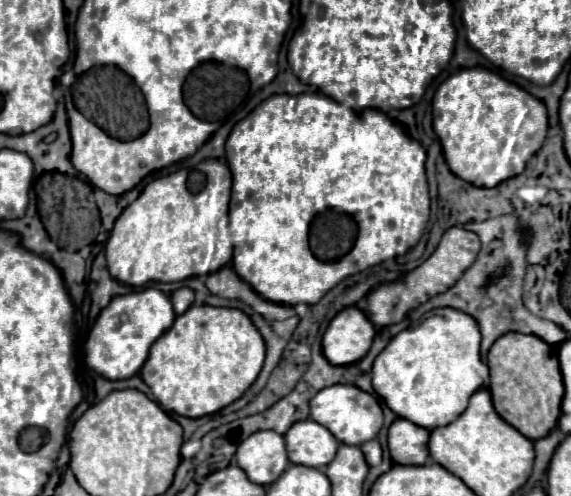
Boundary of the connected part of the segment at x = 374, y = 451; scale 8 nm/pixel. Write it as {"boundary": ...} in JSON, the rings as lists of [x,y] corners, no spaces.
{"boundary":[[[378,439],[366,441],[364,445],[360,445],[360,449],[362,449],[362,453],[364,453],[364,457],[366,457],[366,461],[368,461],[368,465],[370,465],[370,467],[374,467],[374,465],[380,465],[380,463],[382,463],[382,449],[380,449]]]}

